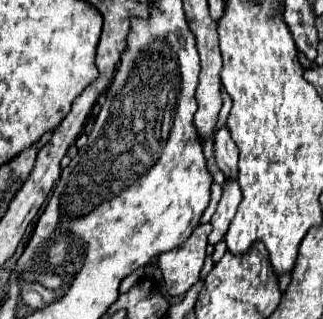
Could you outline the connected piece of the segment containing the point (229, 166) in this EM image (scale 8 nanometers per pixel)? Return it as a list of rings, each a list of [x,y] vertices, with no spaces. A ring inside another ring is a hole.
[[[225,126],[215,136],[215,158],[217,158],[217,164],[223,170],[225,178],[235,180],[237,178],[239,152],[237,152],[237,146],[233,144],[231,134],[229,134],[229,130]]]

